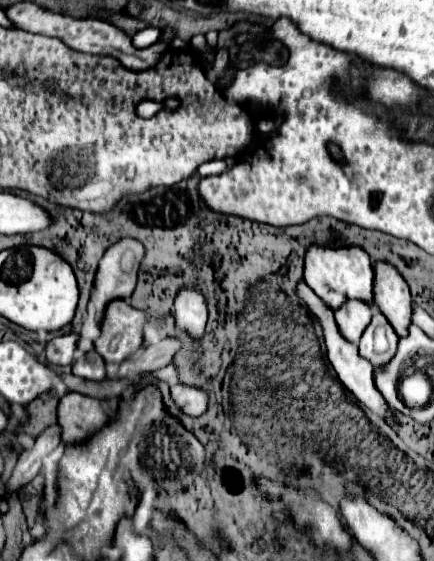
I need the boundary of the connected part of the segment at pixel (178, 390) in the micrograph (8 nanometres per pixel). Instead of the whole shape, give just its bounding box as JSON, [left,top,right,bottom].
[170,383,208,417]

